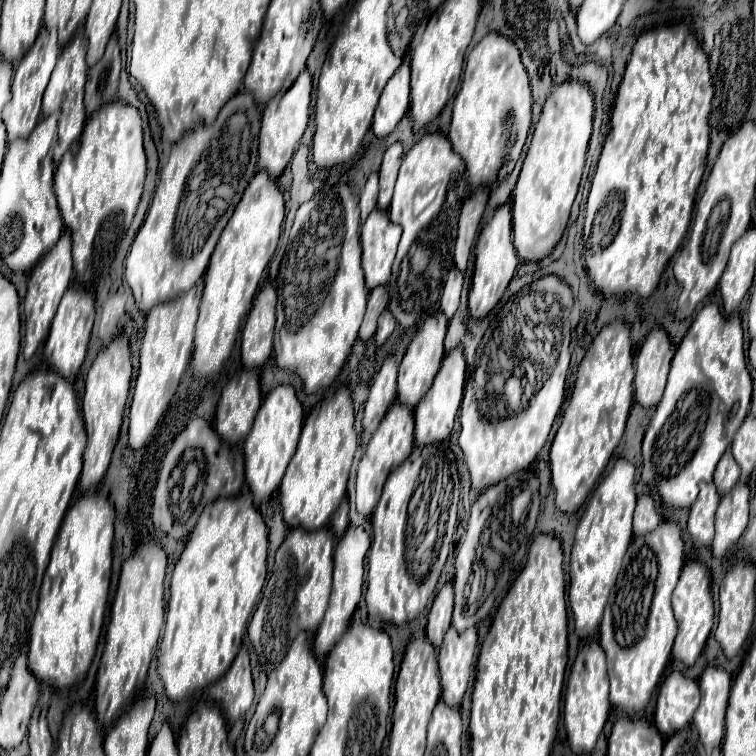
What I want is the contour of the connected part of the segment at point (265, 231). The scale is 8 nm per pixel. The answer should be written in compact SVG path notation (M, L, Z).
M259 170L243 192L243 198L235 208L231 220L227 222L205 272L205 290L193 342L192 364L195 376L213 378L221 370L223 362L229 358L237 340L241 320L251 310L261 274L277 248L283 218L283 194L269 178L269 174L265 170Z

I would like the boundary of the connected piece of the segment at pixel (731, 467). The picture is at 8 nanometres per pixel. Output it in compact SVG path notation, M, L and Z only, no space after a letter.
M727 448L725 454L721 456L717 468L715 468L715 478L713 478L713 480L715 480L715 486L717 486L717 490L719 490L721 496L727 494L727 492L735 486L735 482L739 480L739 474L741 474L741 470L739 470L737 462L733 460L731 448Z

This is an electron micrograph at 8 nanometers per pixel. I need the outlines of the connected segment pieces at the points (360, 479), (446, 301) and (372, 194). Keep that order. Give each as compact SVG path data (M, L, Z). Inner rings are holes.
M395 400L395 406L387 410L387 418L383 418L379 430L375 430L371 442L367 444L367 450L357 468L357 512L359 514L363 516L373 514L389 472L397 468L411 454L411 450L413 450L413 410L409 406L403 406L399 400Z
M451 268L443 286L443 294L441 294L441 310L447 318L451 318L459 306L461 286L463 286L463 274L457 268Z
M371 174L363 192L361 192L361 202L359 202L359 208L361 208L361 220L365 222L365 218L369 216L369 212L377 206L377 192L379 192L379 184L377 184L377 174Z

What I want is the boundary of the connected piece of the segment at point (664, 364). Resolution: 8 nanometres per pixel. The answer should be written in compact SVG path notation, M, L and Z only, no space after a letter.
M653 328L635 360L634 399L643 408L659 404L675 348L663 328Z

